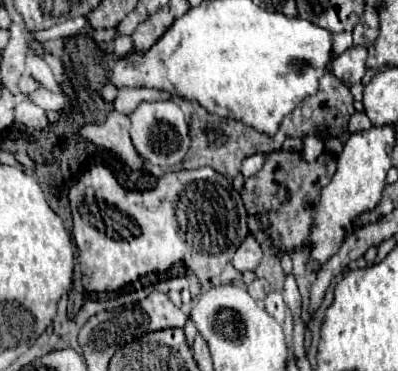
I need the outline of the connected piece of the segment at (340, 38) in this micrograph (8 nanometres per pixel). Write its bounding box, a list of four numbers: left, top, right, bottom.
[333,32,353,56]

